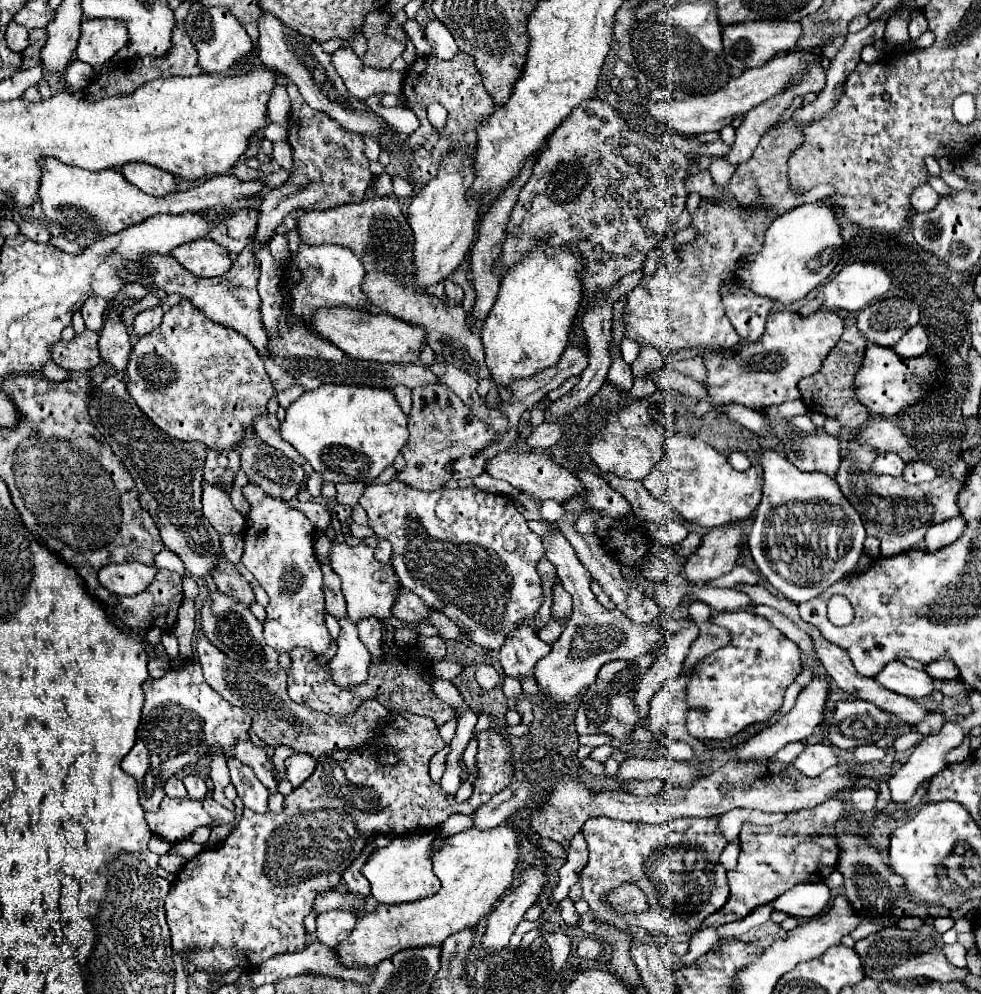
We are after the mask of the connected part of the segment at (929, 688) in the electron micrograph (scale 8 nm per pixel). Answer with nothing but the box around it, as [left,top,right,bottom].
[876,660,936,700]

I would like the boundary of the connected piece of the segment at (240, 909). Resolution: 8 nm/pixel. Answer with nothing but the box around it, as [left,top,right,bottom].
[166,714,514,978]

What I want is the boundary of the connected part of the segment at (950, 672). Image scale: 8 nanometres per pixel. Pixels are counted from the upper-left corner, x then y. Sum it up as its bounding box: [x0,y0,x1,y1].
[926,658,958,680]

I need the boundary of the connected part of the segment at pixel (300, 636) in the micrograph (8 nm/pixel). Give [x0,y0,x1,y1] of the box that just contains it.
[242,486,332,654]

